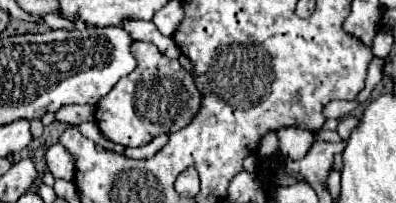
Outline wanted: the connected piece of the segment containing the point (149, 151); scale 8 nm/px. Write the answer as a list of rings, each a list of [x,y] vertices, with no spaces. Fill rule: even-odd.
[[[159,135],[159,137],[155,137],[153,141],[149,141],[147,145],[141,145],[141,147],[127,147],[125,149],[125,155],[127,157],[131,157],[131,159],[149,159],[149,157],[153,157],[163,145],[167,143],[167,135]]]

